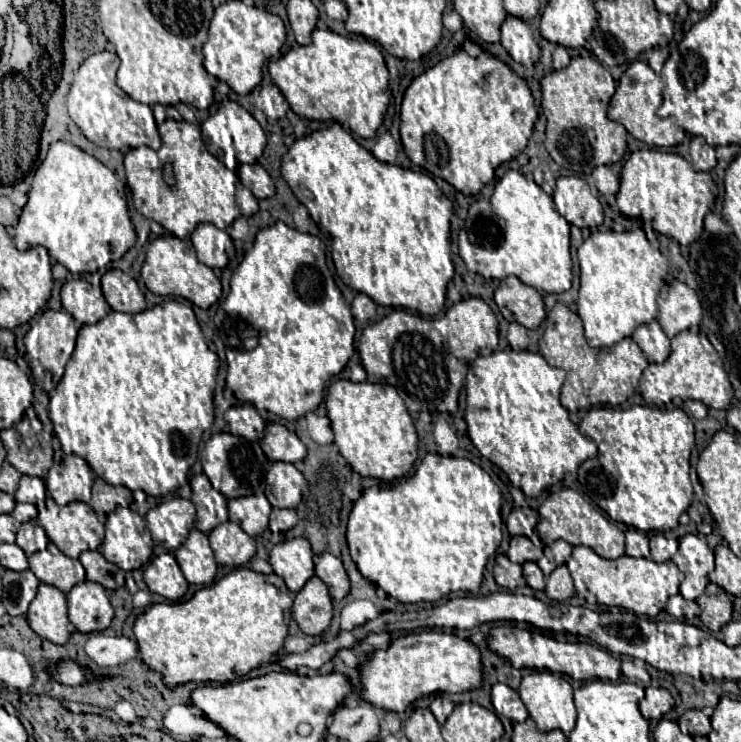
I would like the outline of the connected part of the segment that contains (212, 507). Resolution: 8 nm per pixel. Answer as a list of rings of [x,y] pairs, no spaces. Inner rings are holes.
[[[206,474],[194,476],[190,480],[190,486],[192,486],[192,502],[198,512],[194,526],[200,532],[208,534],[214,526],[228,520],[228,501],[218,490],[214,490]]]

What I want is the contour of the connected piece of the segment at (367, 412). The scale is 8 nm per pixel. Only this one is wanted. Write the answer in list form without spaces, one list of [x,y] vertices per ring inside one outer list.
[[[334,380],[326,394],[328,418],[334,430],[334,444],[354,472],[368,478],[392,482],[406,474],[416,462],[416,430],[404,400],[392,386]]]

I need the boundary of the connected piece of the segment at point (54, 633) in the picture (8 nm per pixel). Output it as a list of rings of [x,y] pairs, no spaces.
[[[40,584],[38,594],[32,600],[28,608],[28,624],[30,624],[30,612],[32,612],[32,630],[54,644],[66,644],[72,628],[68,620],[68,606],[66,606],[66,596],[50,586],[50,584]]]

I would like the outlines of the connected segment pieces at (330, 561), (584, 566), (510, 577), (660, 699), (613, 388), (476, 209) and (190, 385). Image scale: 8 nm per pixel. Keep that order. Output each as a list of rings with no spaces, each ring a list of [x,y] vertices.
[[[324,552],[316,556],[314,564],[316,564],[316,576],[328,586],[330,596],[334,600],[342,600],[350,592],[350,580],[344,572],[342,562],[336,556]]]
[[[576,546],[566,566],[570,568],[570,574],[574,578],[576,594],[582,596],[588,604],[594,602],[602,606],[618,606],[650,618],[654,618],[660,610],[664,610],[670,596],[678,594],[678,584],[684,579],[682,572],[674,566],[674,562],[656,564],[652,560],[632,556],[606,560],[586,546]]]
[[[498,554],[496,556],[496,564],[494,564],[494,580],[498,586],[508,588],[508,590],[516,590],[520,586],[526,586],[524,576],[522,576],[522,566],[514,564],[506,558],[506,554]]]
[[[646,688],[646,696],[640,702],[640,712],[644,718],[660,720],[664,714],[668,714],[674,708],[674,698],[664,688]]]
[[[560,302],[548,312],[546,324],[548,326],[540,340],[540,354],[550,366],[566,370],[566,380],[560,392],[560,402],[566,410],[582,412],[600,404],[618,406],[630,398],[644,368],[648,366],[648,360],[632,338],[624,338],[622,342],[604,350],[590,348],[584,338],[580,316]]]
[[[508,170],[498,182],[492,196],[478,198],[464,222],[464,228],[458,236],[460,256],[466,262],[470,272],[476,272],[485,279],[504,280],[508,276],[520,278],[524,284],[544,290],[544,292],[566,292],[572,286],[572,256],[570,256],[570,224],[562,218],[548,196],[534,180],[528,180],[522,172]]]
[[[166,300],[158,306],[154,306],[152,310],[144,310],[144,312],[138,312],[138,314],[124,314],[124,312],[112,310],[106,318],[102,318],[102,322],[82,326],[80,332],[78,332],[74,354],[70,356],[70,362],[66,364],[66,374],[64,374],[62,382],[56,386],[56,390],[50,398],[50,406],[48,406],[48,416],[54,424],[54,432],[60,440],[60,444],[62,444],[62,450],[66,454],[76,454],[76,456],[84,458],[90,464],[90,468],[96,472],[96,476],[100,476],[102,480],[106,480],[112,486],[126,486],[130,490],[144,490],[146,494],[150,494],[154,498],[172,496],[178,490],[178,486],[182,482],[186,482],[188,470],[196,462],[198,442],[202,440],[202,434],[214,422],[212,396],[214,396],[214,386],[216,386],[218,364],[220,364],[218,356],[206,346],[206,340],[202,336],[202,330],[196,322],[192,308],[178,302],[178,300]]]

